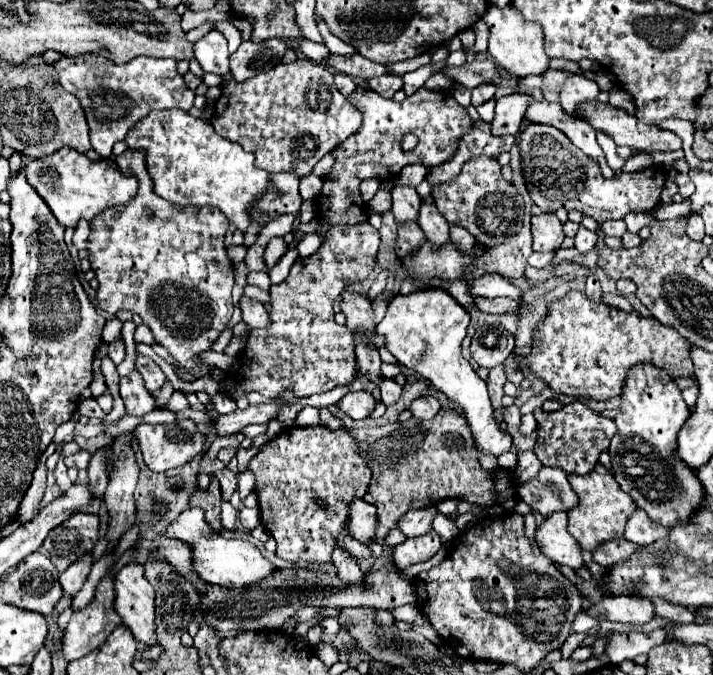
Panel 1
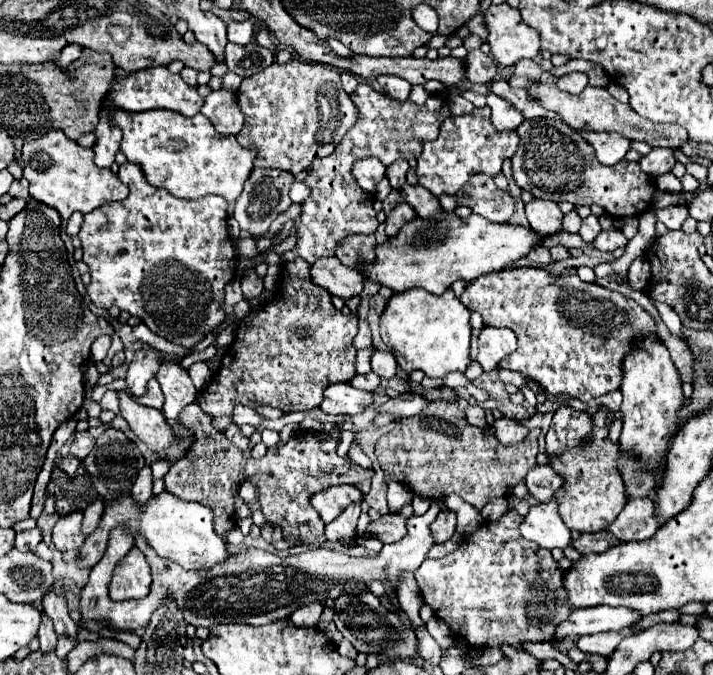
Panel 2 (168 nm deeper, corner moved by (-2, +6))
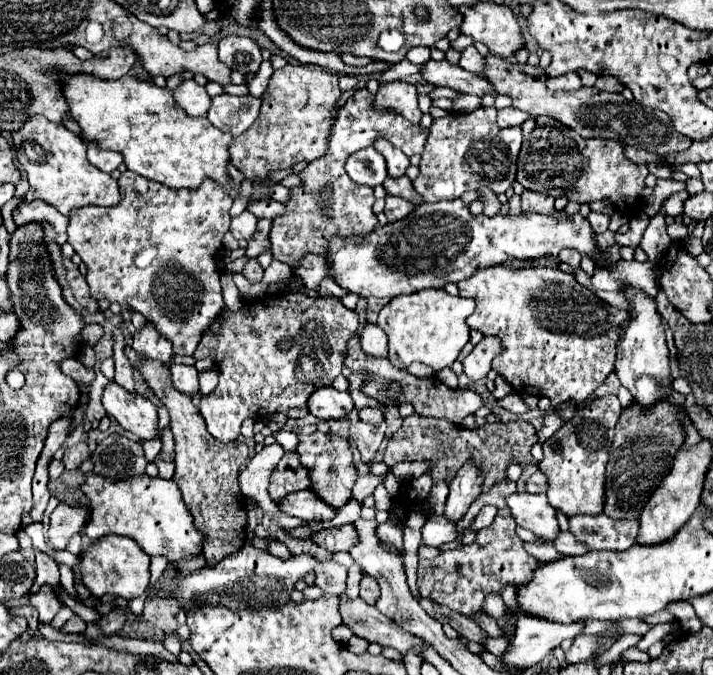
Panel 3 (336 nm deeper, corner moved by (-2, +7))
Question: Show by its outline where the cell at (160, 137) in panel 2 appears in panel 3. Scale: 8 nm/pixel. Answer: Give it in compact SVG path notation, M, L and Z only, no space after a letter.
M74 75L66 77L62 85L72 119L84 131L82 137L96 141L102 149L120 151L130 171L172 189L198 189L202 181L212 179L226 193L232 191L234 179L228 173L230 133L218 131L206 117L188 117L172 99L164 99L164 89L130 75L116 81Z

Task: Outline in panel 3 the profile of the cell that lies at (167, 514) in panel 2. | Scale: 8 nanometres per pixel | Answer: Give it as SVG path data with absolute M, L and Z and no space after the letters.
M90 473L82 485L84 495L90 499L90 521L84 533L90 541L98 541L106 535L124 535L134 539L150 557L164 555L170 563L180 559L192 559L202 553L204 533L194 527L194 517L182 501L182 493L176 483L160 477L132 477L128 481L108 481L106 477Z

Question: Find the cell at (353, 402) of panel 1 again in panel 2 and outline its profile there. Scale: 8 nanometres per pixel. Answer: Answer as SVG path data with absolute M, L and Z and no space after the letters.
M334 384L324 390L320 410L326 414L360 414L372 406L372 394L366 390L352 388L348 384Z

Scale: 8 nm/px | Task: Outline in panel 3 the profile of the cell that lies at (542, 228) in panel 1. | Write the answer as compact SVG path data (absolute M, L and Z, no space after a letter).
M524 191L522 193L522 211L524 213L542 213L542 215L552 215L554 209L554 197L546 197L542 193L534 191Z

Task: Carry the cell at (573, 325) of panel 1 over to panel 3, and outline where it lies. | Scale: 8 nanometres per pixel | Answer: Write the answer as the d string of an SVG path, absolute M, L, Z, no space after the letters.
M494 265L478 269L476 275L460 281L458 289L462 297L472 297L476 301L468 325L484 335L496 335L502 339L504 351L494 359L492 369L498 371L498 375L502 375L520 395L546 395L552 401L552 407L566 401L580 405L614 371L616 343L630 313L596 297L592 291L582 287L572 273L564 273L558 267L514 269L508 265Z

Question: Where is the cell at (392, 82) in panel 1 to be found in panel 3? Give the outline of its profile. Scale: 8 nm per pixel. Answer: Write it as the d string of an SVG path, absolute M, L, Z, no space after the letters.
M404 81L380 83L380 89L376 93L376 105L382 109L398 111L412 123L418 123L422 117L422 111L416 101L416 87Z

